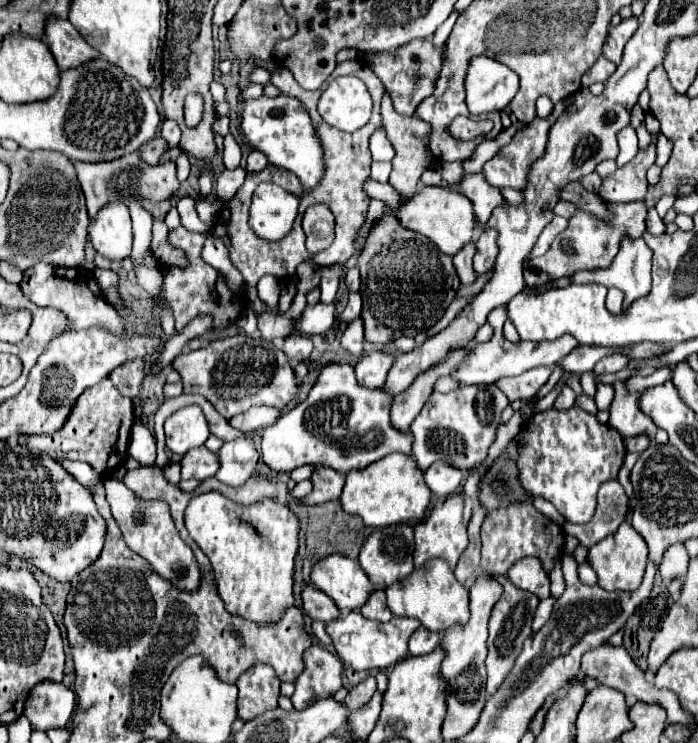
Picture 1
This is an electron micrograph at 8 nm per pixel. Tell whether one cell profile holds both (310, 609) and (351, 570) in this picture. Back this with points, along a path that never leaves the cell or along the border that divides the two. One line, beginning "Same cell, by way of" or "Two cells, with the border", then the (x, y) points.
Two cells, with the border (311, 584), (313, 584), (319, 591), (323, 591), (325, 595), (328, 595), (335, 602), (335, 605), (340, 609), (341, 613)

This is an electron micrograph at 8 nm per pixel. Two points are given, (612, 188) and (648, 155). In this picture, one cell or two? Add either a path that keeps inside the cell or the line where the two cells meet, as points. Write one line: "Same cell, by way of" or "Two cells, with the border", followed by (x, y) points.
Same cell, by way of (613, 195), (623, 191), (642, 156)

